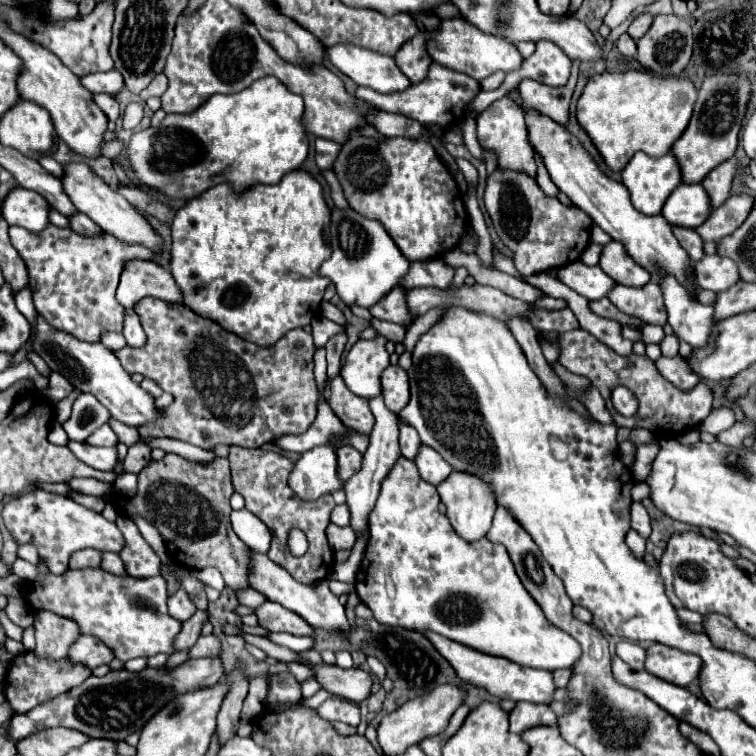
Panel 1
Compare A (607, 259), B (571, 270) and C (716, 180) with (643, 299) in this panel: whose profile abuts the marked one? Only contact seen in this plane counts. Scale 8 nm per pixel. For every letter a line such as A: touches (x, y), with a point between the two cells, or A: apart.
A: touches (633, 286)
B: touches (609, 288)
C: apart

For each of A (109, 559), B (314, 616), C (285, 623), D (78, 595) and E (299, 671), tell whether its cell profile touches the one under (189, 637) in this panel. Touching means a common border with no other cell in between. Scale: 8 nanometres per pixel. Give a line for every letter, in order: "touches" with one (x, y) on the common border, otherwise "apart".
A: apart
B: apart
C: apart
D: touches (175, 636)
E: apart

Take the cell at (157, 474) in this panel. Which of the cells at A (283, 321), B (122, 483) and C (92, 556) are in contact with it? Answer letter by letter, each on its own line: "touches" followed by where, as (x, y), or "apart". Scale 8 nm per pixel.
A: apart
B: touches (136, 490)
C: apart

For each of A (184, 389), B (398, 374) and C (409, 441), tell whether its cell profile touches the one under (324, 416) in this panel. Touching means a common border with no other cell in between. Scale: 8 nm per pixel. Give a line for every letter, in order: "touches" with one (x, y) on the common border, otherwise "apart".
A: touches (309, 426)
B: apart
C: apart

